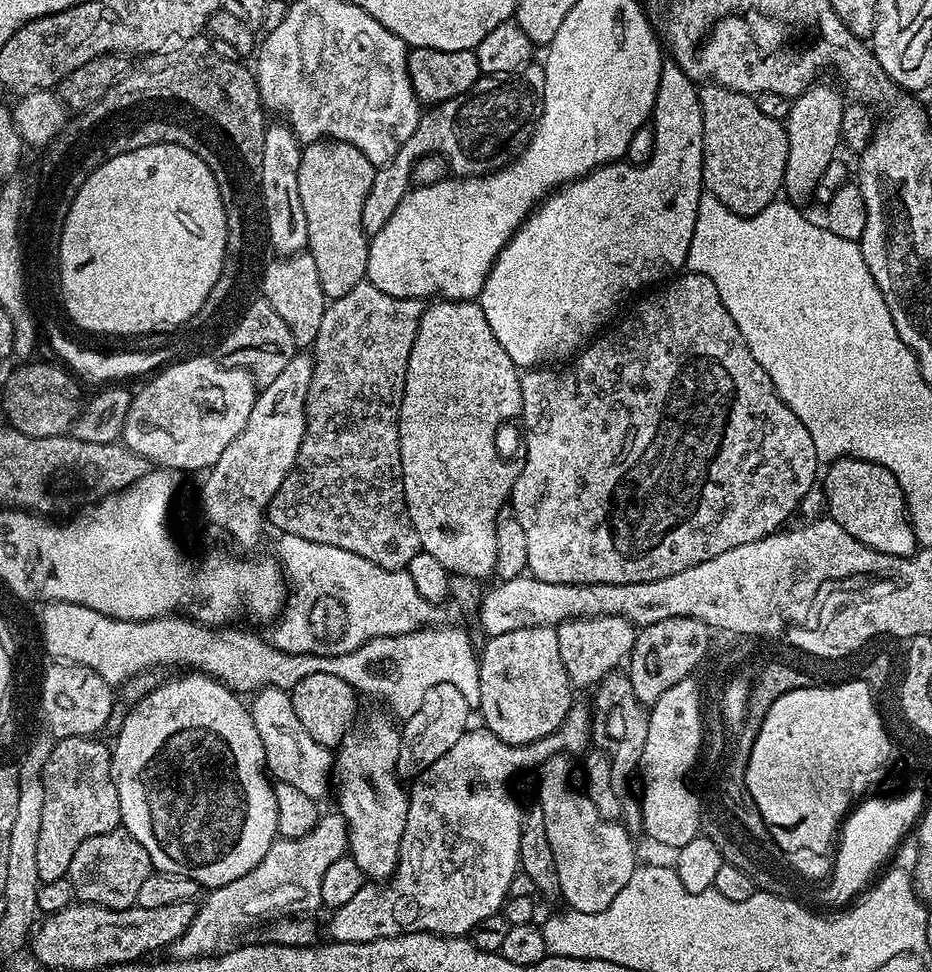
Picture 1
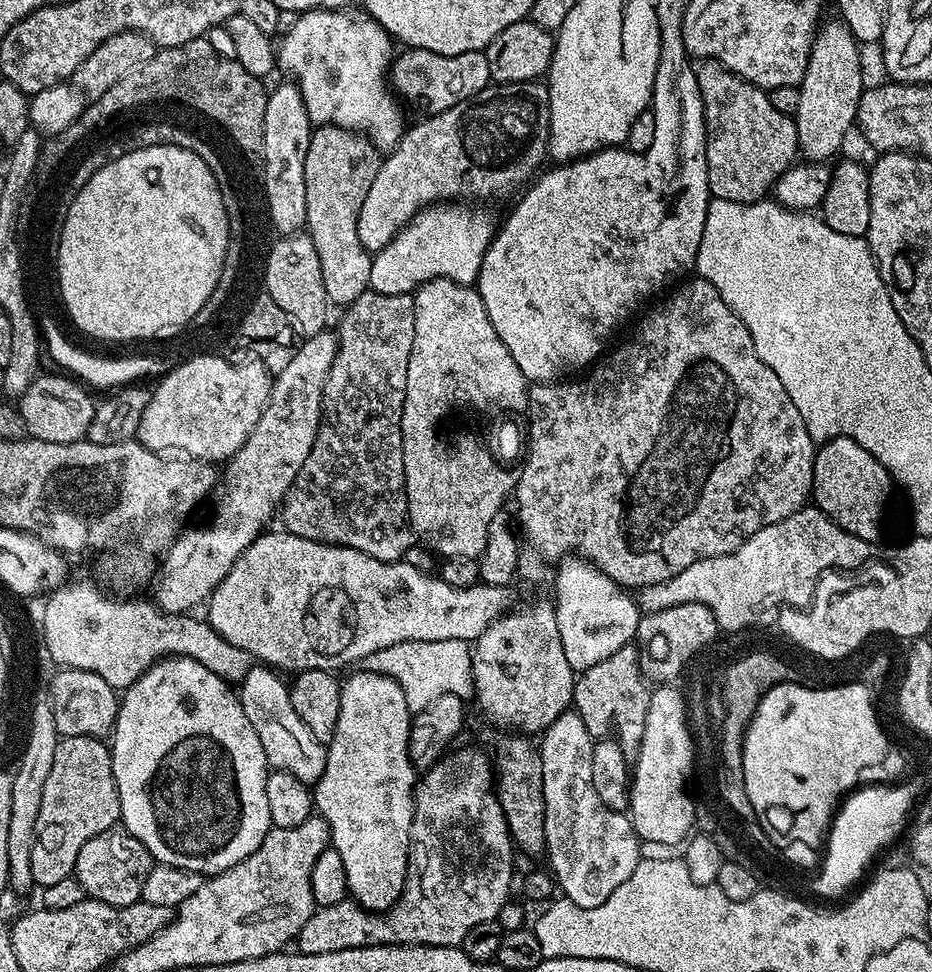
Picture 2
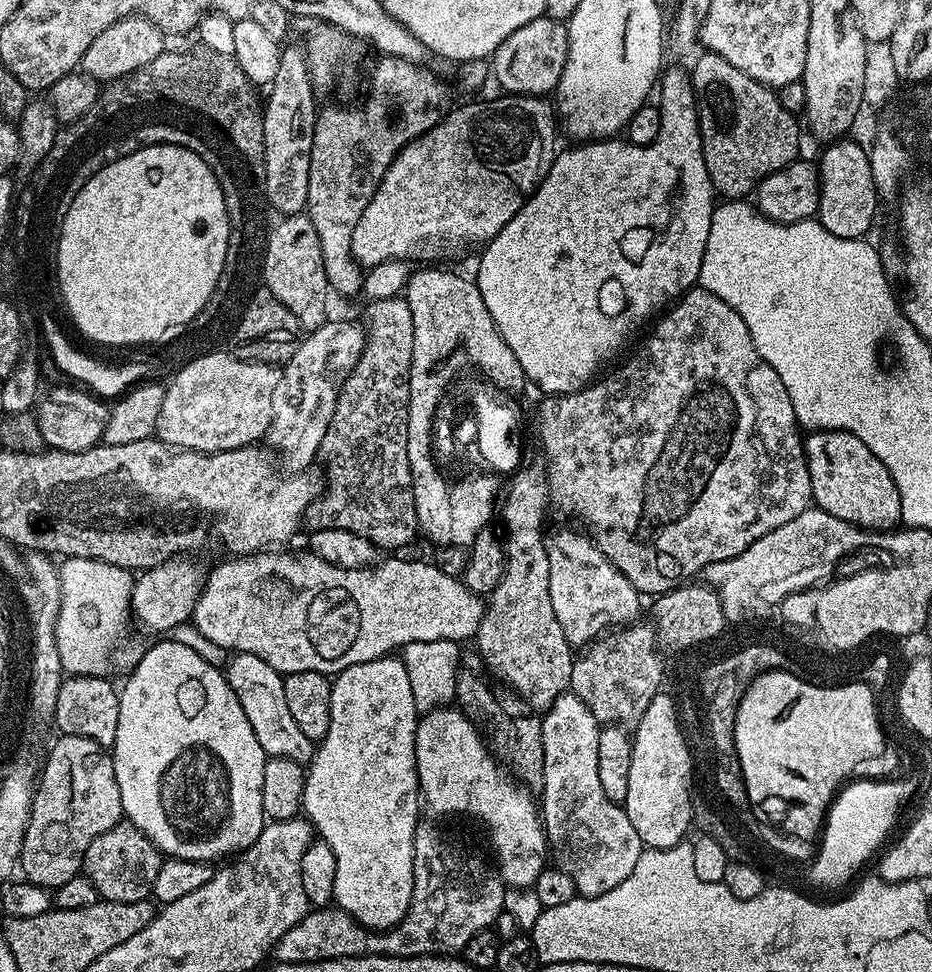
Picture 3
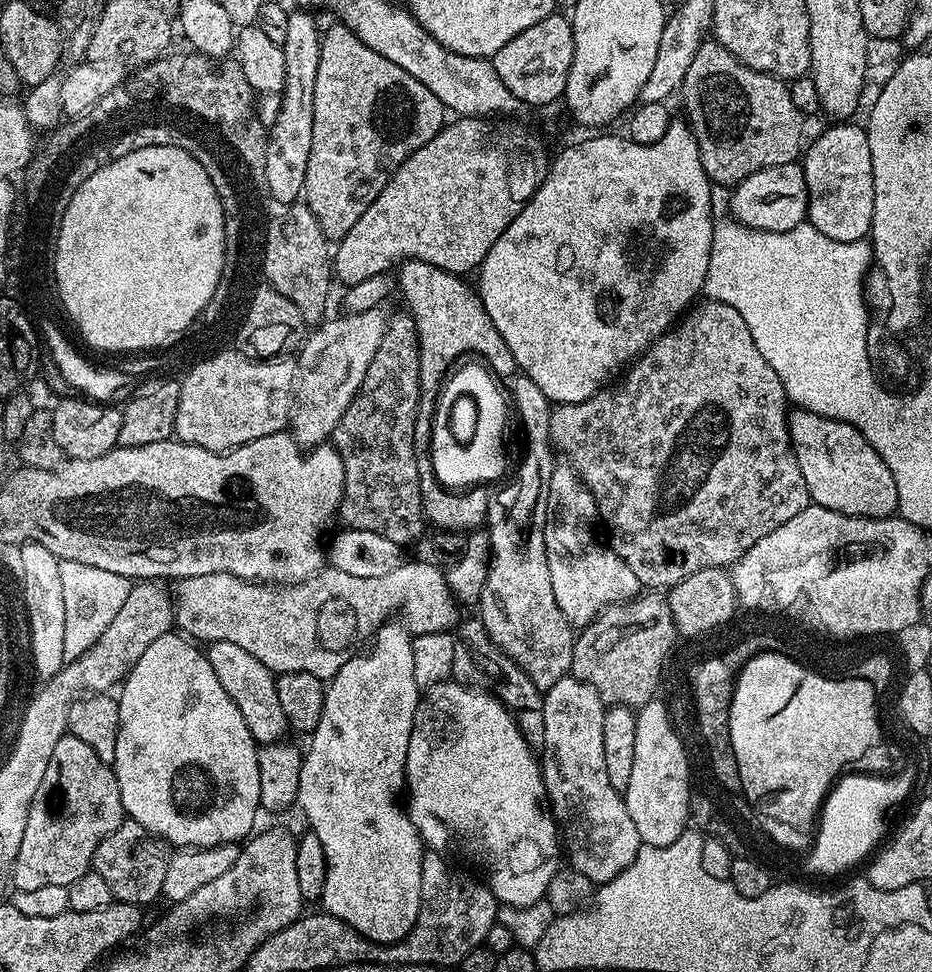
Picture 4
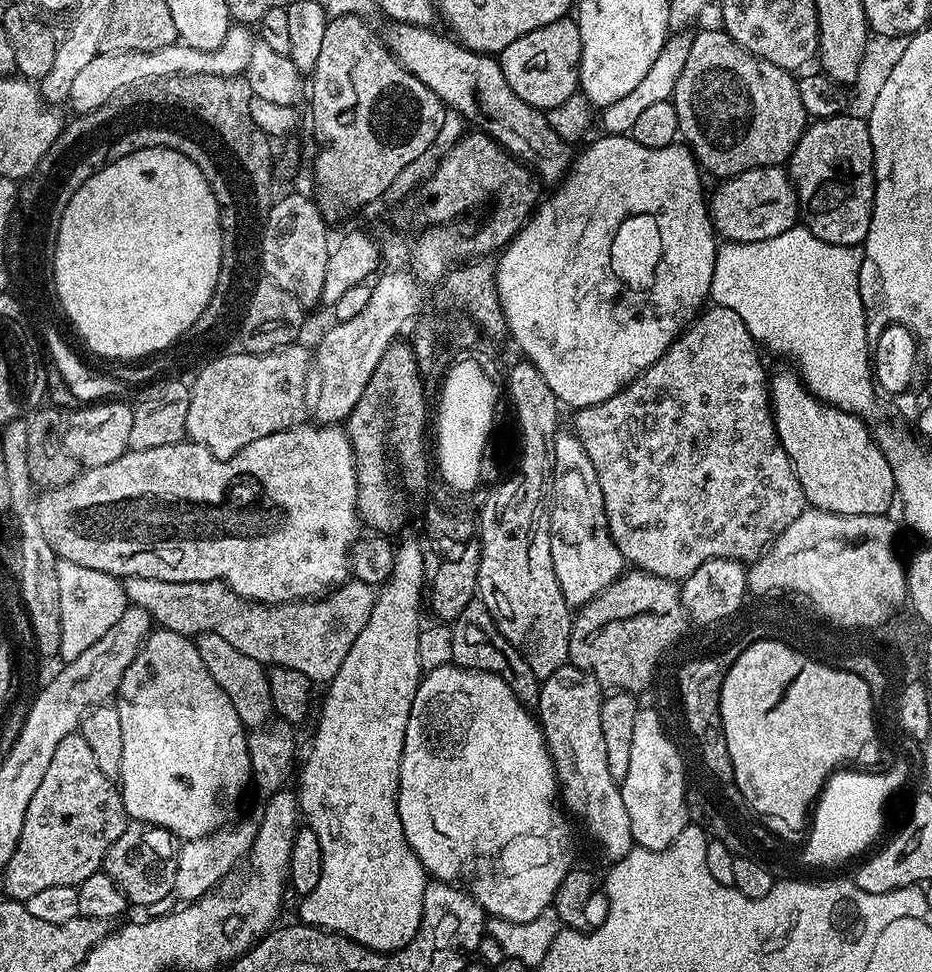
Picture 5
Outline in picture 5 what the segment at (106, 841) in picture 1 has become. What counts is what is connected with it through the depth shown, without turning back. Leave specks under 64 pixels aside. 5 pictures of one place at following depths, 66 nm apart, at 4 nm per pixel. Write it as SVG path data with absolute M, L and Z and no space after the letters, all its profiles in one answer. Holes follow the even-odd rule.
M130 822L118 837L118 842L110 846L104 859L103 871L122 890L129 905L160 904L167 896L173 895L174 870L178 862L180 844L170 830L153 824Z

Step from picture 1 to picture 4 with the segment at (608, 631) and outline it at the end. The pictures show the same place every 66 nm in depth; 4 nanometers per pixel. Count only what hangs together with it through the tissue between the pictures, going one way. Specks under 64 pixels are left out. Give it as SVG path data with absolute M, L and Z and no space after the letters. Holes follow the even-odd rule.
M557 463L551 474L547 514L543 541L546 542L550 584L558 608L572 627L584 627L610 605L632 600L641 593L642 586L630 566L618 558L609 545L602 543L601 535L599 538L596 499L571 463Z

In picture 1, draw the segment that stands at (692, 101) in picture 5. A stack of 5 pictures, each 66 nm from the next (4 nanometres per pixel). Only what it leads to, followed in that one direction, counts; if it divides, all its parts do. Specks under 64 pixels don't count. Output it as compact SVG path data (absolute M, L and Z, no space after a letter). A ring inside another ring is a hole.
M705 83L699 89L702 106L702 130L704 131L704 161L702 174L707 195L718 198L739 216L753 216L781 195L784 186L784 171L788 157L788 129L783 123L758 110L755 99L747 92L732 90L721 84Z

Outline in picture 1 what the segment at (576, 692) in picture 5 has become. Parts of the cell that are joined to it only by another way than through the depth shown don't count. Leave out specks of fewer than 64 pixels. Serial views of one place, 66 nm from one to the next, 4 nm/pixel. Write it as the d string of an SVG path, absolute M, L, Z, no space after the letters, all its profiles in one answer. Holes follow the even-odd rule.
M567 755L552 756L540 765L540 800L538 806L542 810L542 818L546 822L546 835L550 838L550 850L554 850L554 862L558 865L558 882L560 896L568 903L567 907L573 912L594 914L605 912L606 906L615 904L618 890L632 880L632 873L637 871L638 859L632 849L633 837L620 822L604 820L590 802L588 793L578 787L578 780L572 777L572 764Z

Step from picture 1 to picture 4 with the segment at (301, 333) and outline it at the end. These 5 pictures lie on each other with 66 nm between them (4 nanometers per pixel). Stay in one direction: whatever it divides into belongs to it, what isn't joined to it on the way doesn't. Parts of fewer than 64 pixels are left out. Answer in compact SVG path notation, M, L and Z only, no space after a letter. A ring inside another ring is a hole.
M289 204L281 212L284 212L281 216L271 217L265 234L265 242L269 245L267 276L274 281L280 294L290 296L299 304L298 310L304 321L323 321L326 316L324 311L328 308L328 295L334 285L330 241L307 204Z

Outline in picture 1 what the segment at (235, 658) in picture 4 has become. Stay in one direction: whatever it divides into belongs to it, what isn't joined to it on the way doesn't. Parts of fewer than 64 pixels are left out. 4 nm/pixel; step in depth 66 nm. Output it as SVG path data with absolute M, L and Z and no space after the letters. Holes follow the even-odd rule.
M263 687L251 697L250 711L254 726L258 726L257 737L262 738L264 766L269 777L286 786L296 787L300 793L306 794L306 798L323 801L323 796L330 792L334 752L333 749L314 742L314 738L306 734L302 722L298 722L298 714L294 714L291 695L282 688Z

